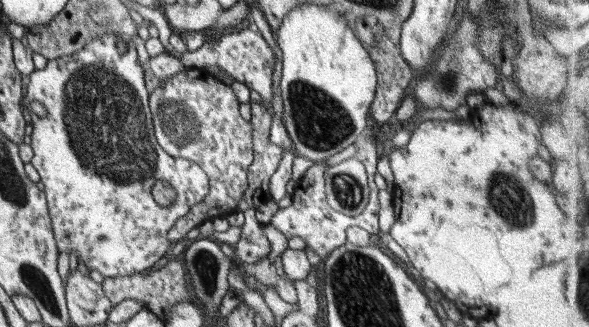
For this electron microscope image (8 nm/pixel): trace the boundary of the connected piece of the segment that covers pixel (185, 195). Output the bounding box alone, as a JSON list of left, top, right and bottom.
[23,34,210,278]

